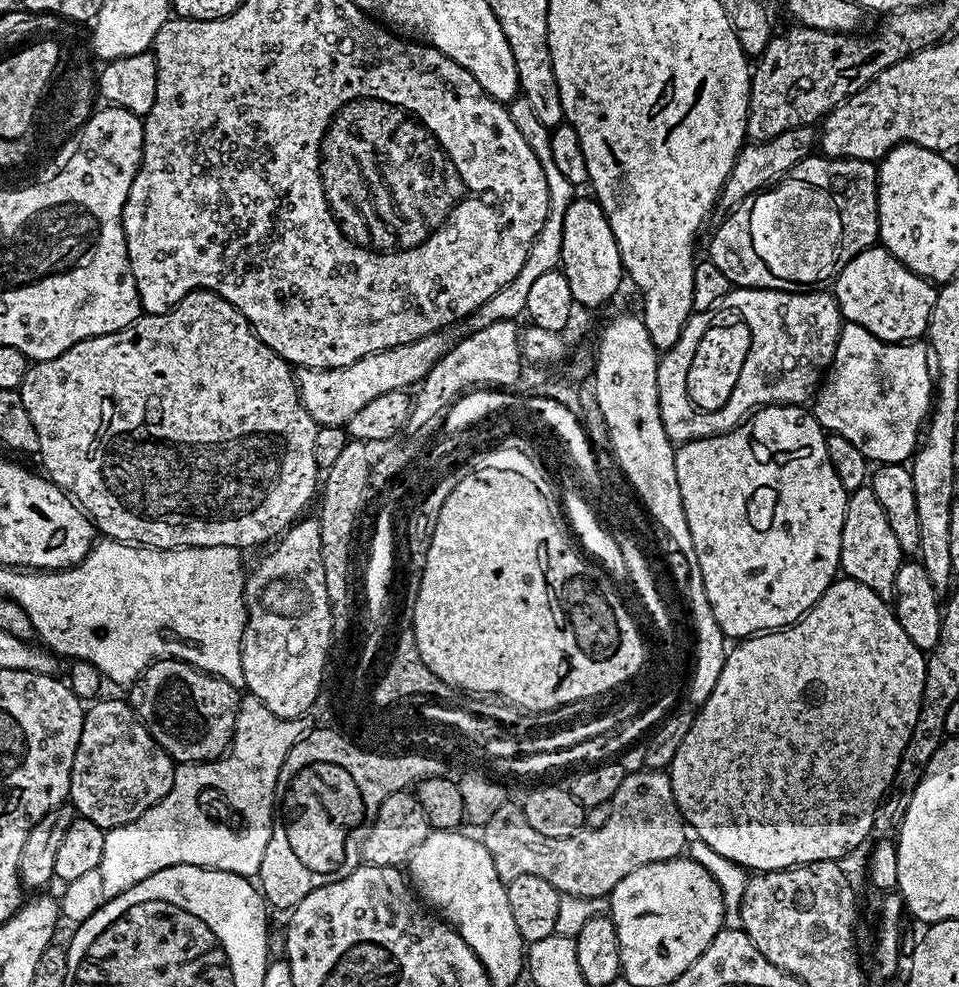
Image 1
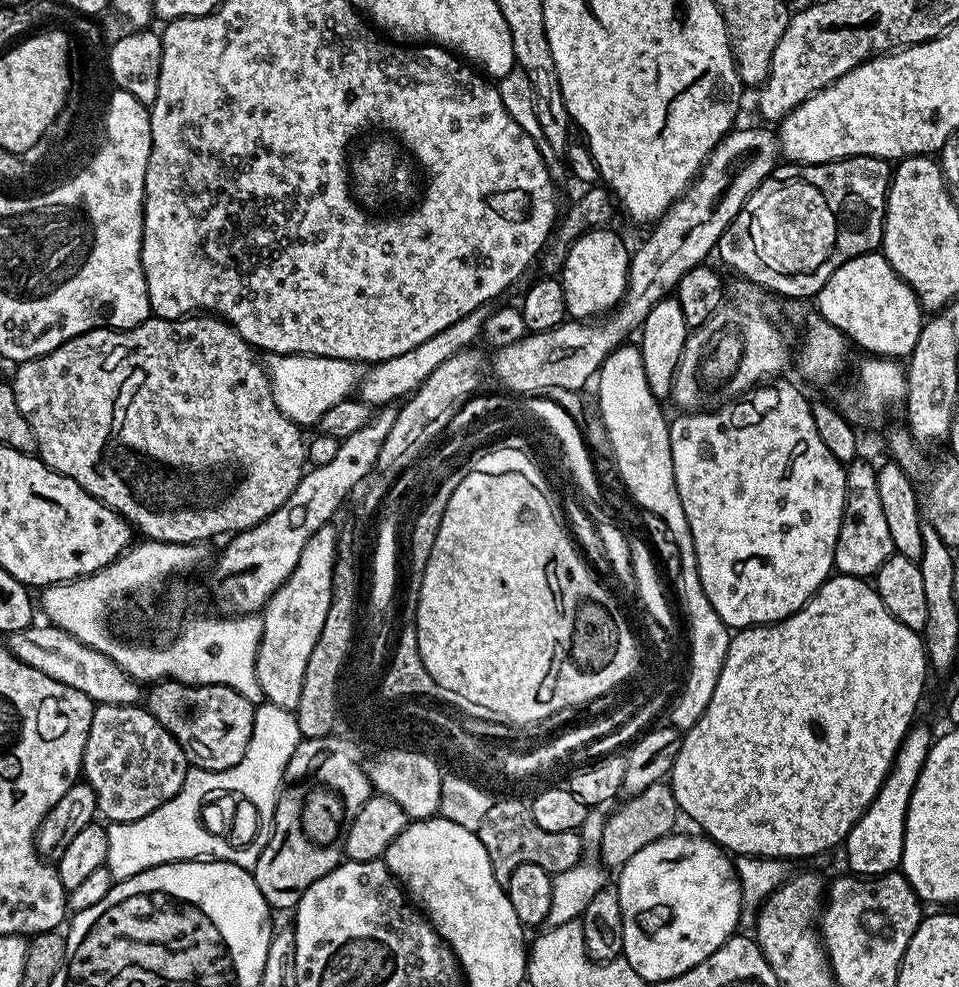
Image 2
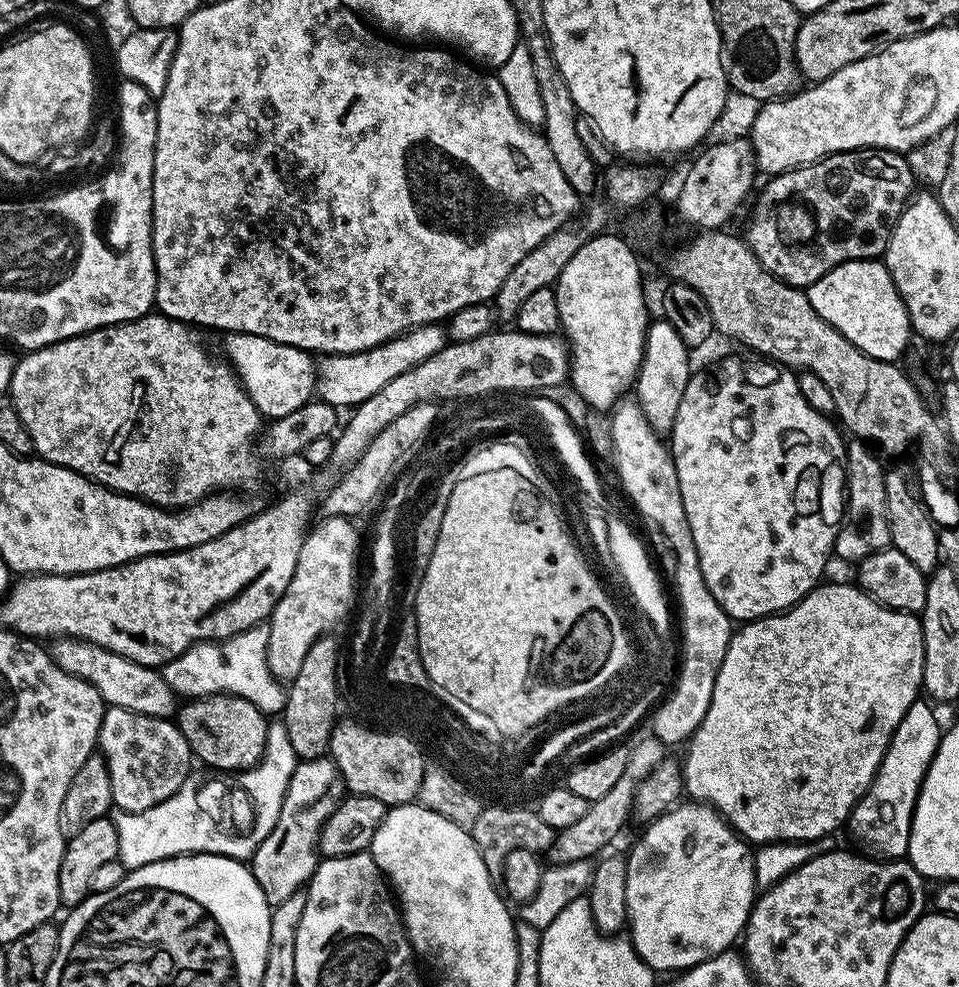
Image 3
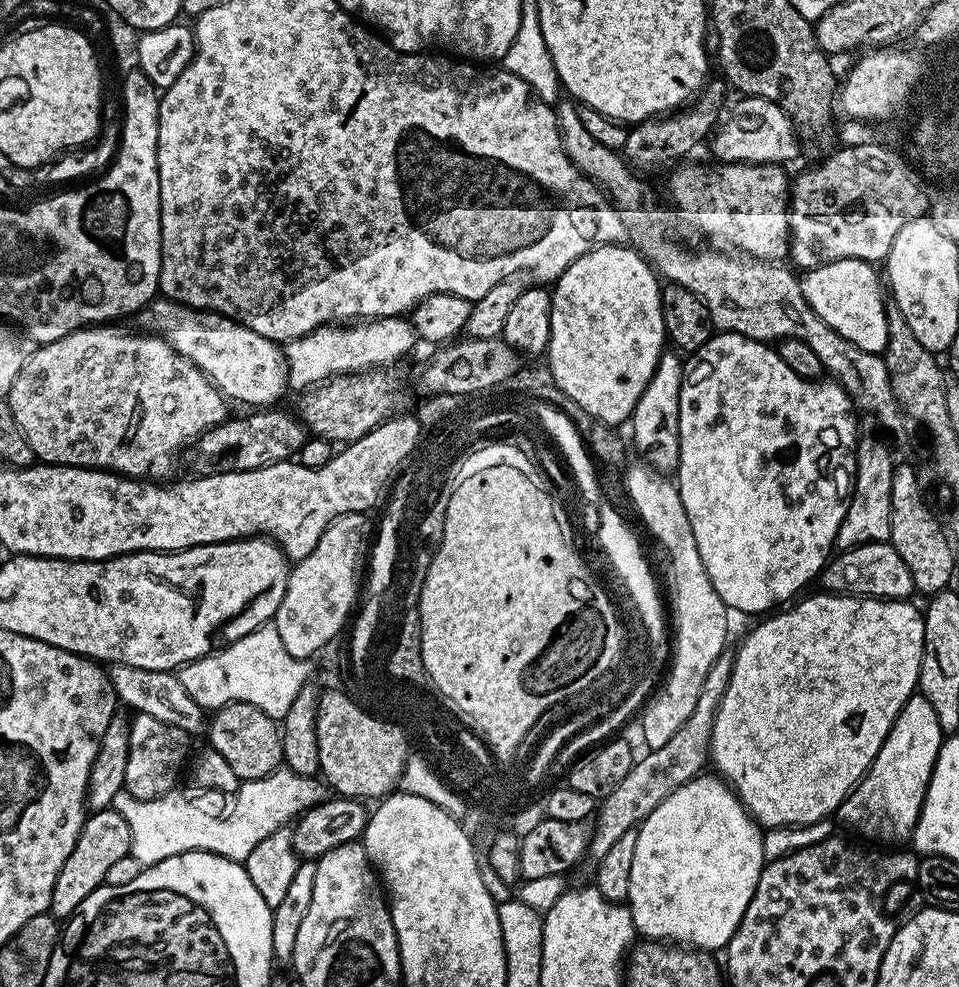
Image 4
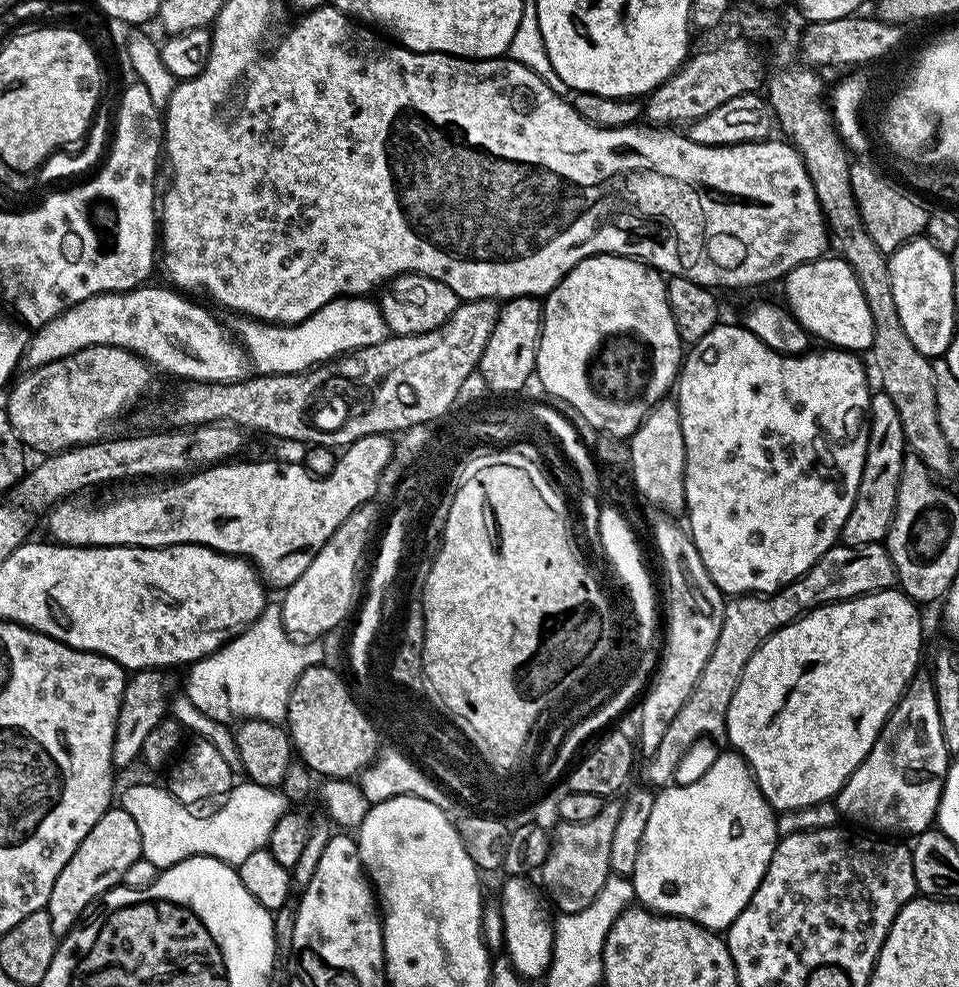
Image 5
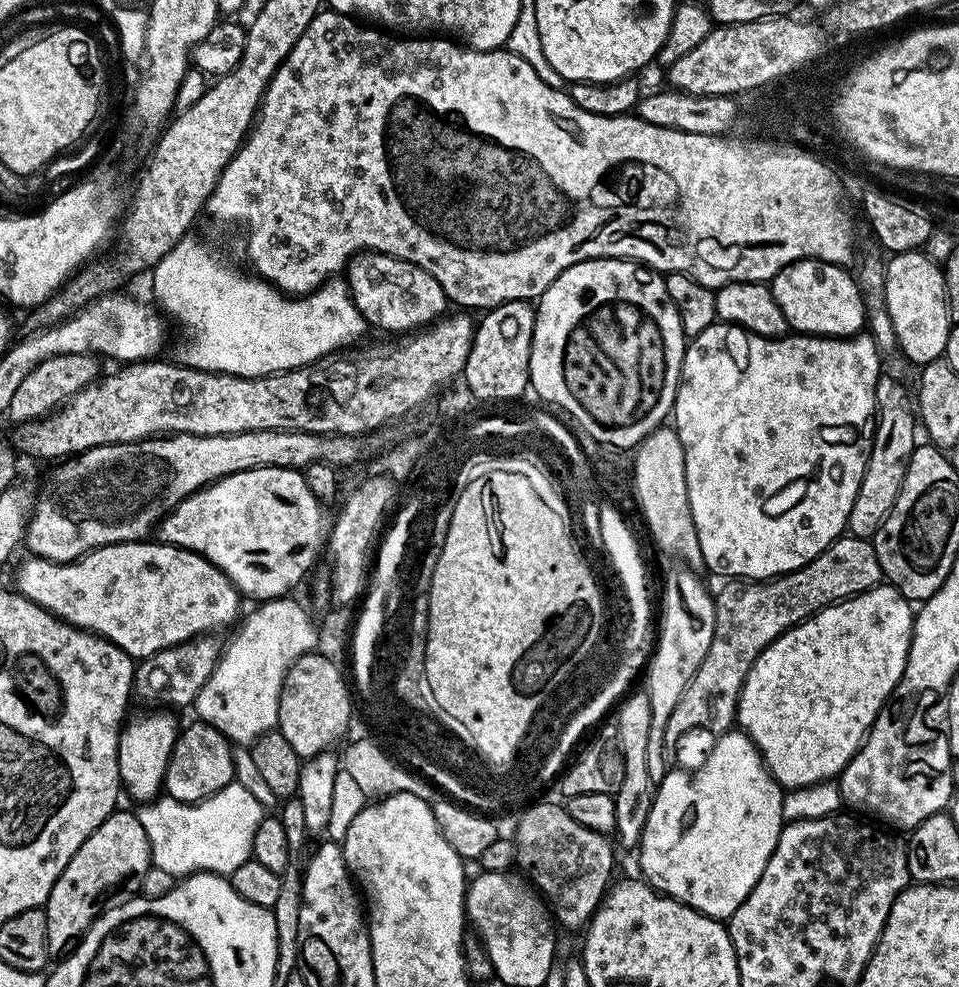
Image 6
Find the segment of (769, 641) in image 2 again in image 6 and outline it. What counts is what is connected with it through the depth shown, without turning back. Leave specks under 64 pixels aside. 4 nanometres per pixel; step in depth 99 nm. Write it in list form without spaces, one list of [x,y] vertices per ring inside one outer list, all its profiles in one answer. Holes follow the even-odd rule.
[[[887,582],[823,608],[779,636],[754,662],[740,691],[735,723],[760,751],[781,788],[805,788],[839,777],[864,743],[874,718],[896,688],[912,641],[913,605]]]

